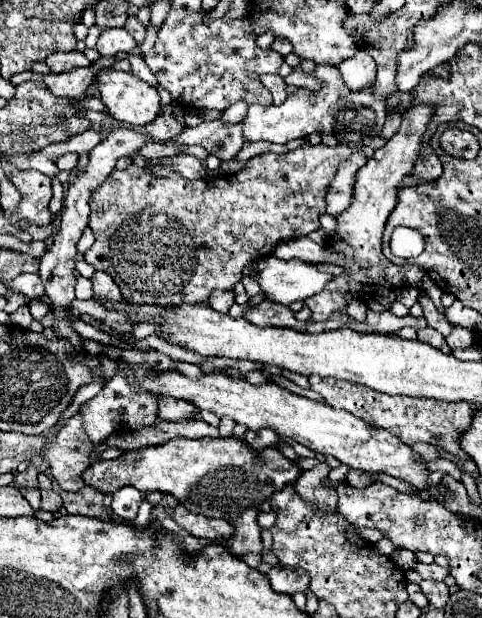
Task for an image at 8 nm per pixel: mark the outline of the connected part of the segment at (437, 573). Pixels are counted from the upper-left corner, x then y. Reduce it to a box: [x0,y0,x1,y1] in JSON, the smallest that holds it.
[412,563,448,581]

